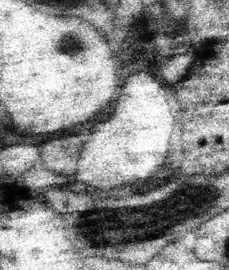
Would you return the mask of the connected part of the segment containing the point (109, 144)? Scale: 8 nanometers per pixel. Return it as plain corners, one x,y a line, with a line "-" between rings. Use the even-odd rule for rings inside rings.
137,70
124,78
124,86
116,99
114,112
108,120
98,122
91,130
88,142
84,142
73,180
87,184
91,192
105,190
116,192
120,186
138,184
140,180
152,178
158,166
166,164
170,154
180,154
184,137
184,120
176,112
171,99
171,88
156,78
152,72
-
154,138
160,142
160,150
154,150

